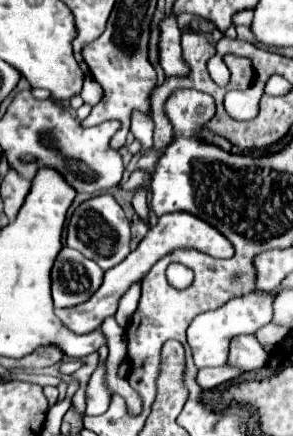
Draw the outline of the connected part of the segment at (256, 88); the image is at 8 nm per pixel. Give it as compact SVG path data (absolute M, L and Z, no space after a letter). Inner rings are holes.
M251 84L247 90L233 90L225 96L225 110L235 120L251 120L257 116L259 98L263 96L265 84Z

